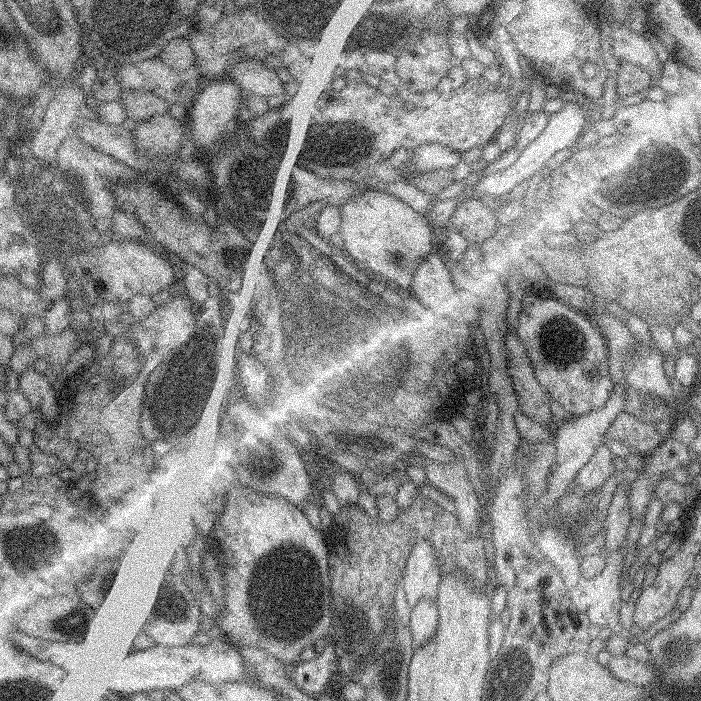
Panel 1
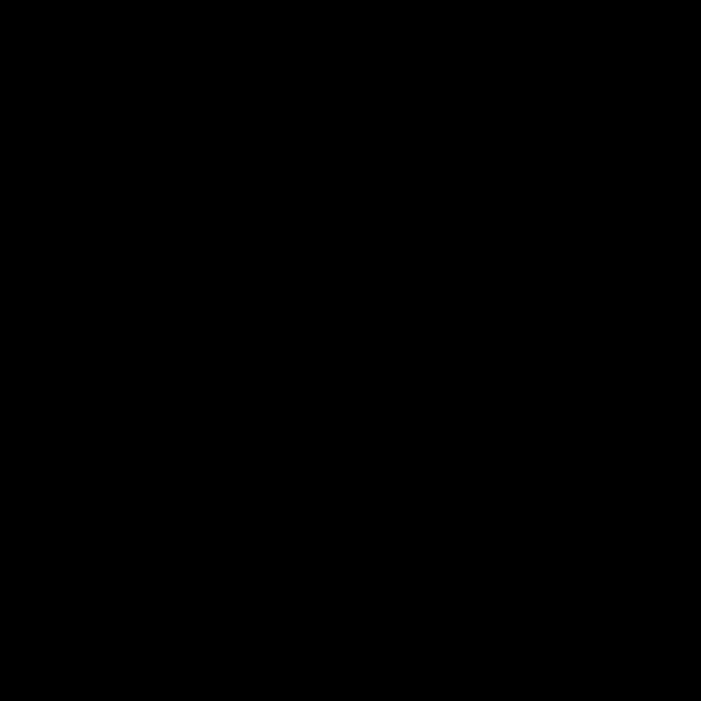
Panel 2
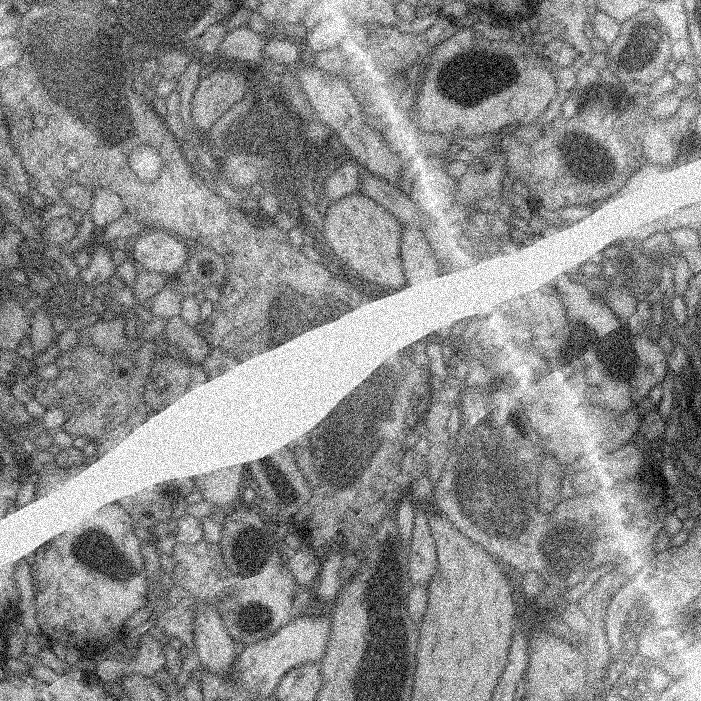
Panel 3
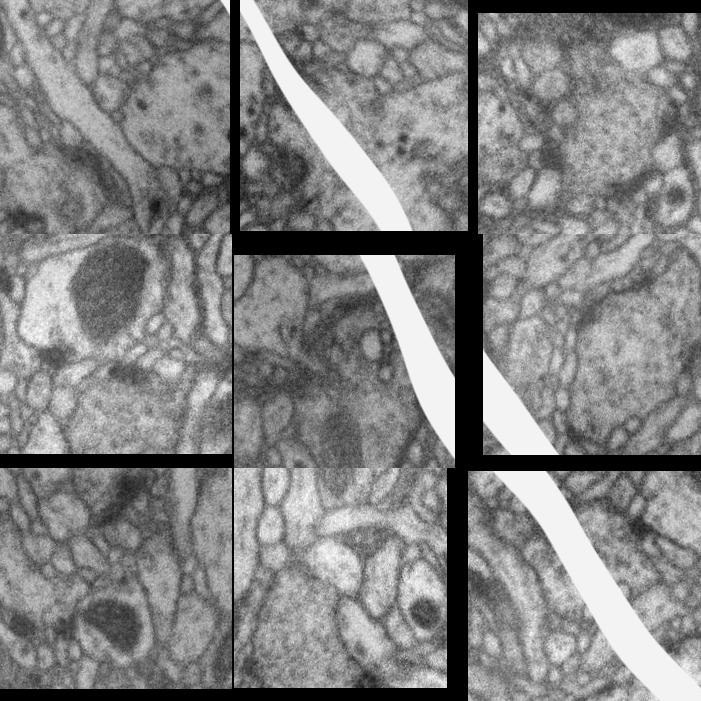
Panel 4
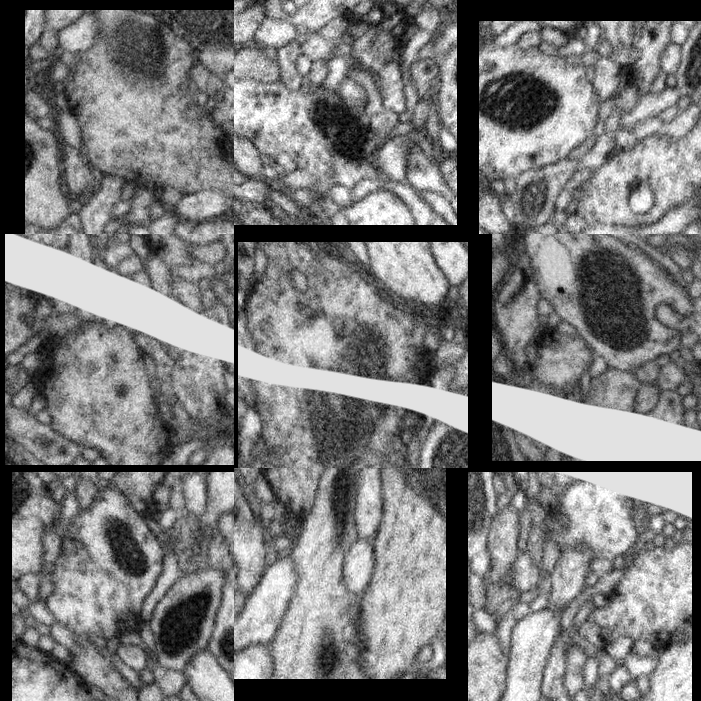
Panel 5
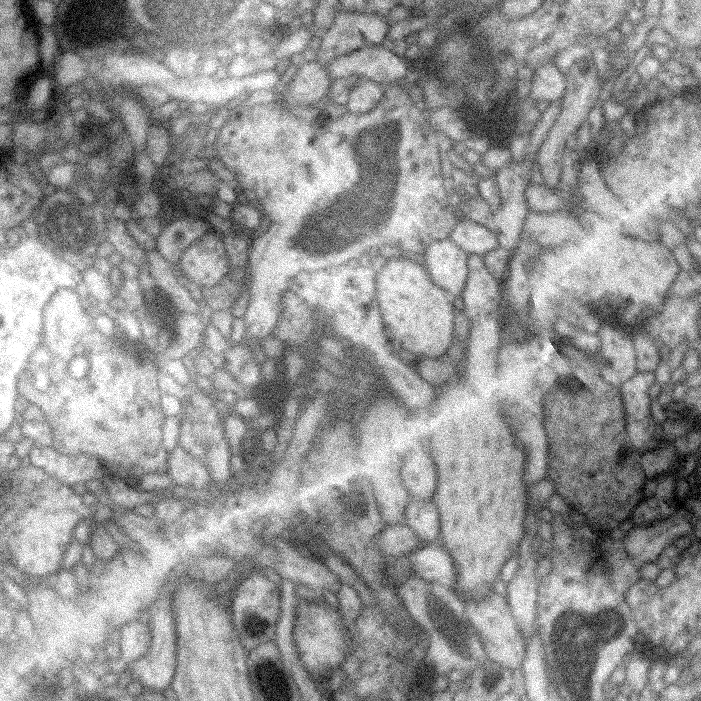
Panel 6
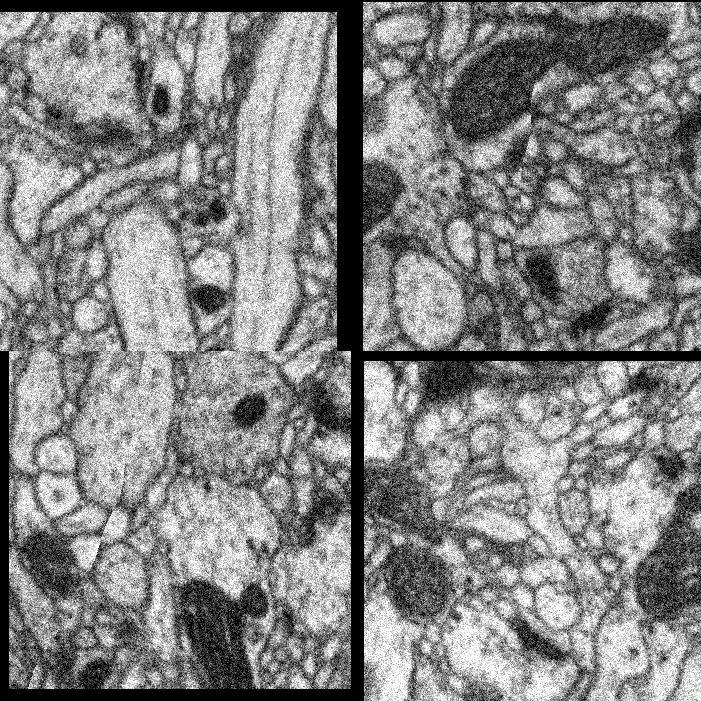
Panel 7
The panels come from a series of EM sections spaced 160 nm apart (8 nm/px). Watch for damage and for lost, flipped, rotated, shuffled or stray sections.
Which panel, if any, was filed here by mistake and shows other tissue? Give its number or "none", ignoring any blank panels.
none

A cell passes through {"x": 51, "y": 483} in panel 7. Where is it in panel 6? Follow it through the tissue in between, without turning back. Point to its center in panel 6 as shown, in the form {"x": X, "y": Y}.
{"x": 421, "y": 517}

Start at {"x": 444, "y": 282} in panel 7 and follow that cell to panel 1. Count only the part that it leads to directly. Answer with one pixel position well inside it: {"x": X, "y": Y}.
{"x": 384, "y": 237}

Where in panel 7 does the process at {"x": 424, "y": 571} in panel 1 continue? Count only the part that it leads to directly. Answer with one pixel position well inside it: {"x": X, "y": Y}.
{"x": 56, "y": 456}

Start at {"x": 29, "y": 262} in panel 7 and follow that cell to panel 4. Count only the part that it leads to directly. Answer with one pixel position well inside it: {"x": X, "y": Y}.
{"x": 655, "y": 607}

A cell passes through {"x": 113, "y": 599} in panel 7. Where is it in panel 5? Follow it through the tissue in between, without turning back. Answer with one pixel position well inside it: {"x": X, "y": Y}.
{"x": 482, "y": 674}

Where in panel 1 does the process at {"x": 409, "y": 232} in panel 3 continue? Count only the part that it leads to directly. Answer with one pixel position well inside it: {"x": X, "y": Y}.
{"x": 433, "y": 283}

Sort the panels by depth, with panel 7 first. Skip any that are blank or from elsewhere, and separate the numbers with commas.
7, 6, 4, 5, 3, 1

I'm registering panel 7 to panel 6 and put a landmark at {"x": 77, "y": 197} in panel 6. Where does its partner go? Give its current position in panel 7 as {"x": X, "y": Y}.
{"x": 421, "y": 547}

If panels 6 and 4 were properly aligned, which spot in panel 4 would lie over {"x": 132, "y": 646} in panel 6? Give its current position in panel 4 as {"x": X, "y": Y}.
{"x": 572, "y": 650}

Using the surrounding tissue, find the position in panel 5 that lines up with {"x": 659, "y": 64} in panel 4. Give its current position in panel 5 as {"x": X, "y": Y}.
{"x": 97, "y": 45}

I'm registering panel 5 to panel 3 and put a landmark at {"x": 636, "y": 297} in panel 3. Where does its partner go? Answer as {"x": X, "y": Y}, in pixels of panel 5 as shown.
{"x": 674, "y": 272}

